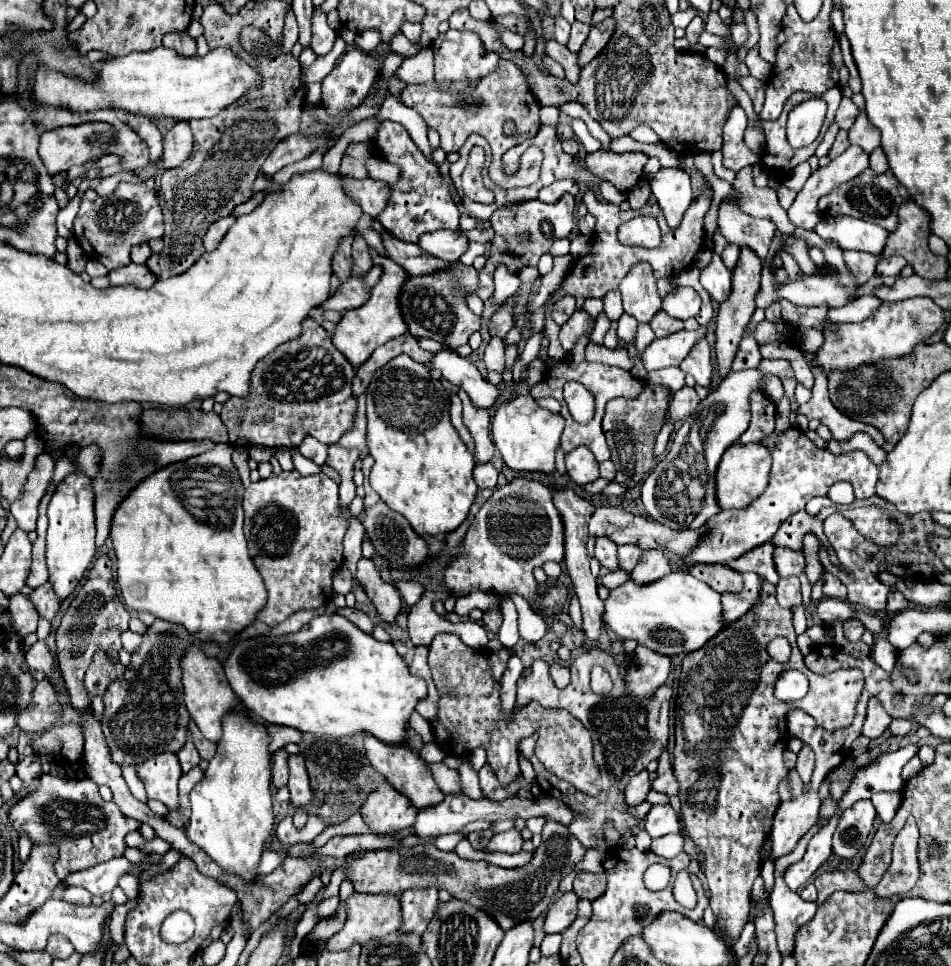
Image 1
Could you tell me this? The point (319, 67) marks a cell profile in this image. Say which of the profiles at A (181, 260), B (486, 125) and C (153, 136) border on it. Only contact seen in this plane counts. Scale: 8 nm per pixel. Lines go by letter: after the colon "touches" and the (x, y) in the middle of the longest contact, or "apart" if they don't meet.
A: touches (301, 78)
B: apart
C: apart

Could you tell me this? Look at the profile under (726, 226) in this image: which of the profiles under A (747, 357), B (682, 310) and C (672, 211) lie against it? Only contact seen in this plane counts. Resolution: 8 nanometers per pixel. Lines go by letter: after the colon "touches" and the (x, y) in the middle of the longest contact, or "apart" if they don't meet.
A: apart
B: apart
C: apart

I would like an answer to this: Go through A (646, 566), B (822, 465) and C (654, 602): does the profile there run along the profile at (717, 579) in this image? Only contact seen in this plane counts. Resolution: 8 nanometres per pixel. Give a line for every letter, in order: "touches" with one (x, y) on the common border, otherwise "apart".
A: apart
B: touches (703, 563)
C: touches (702, 581)

